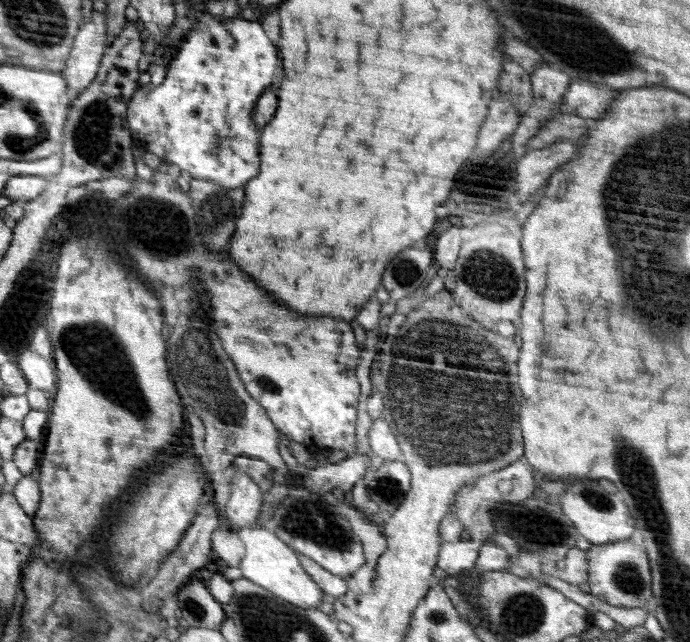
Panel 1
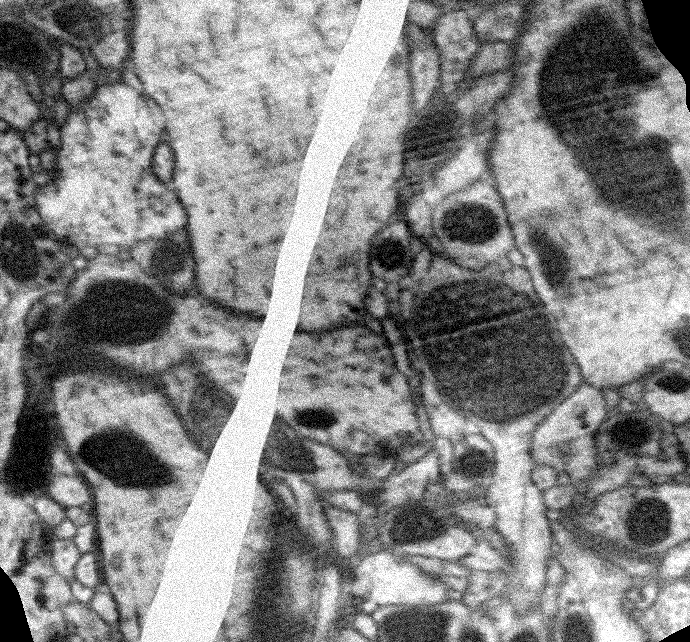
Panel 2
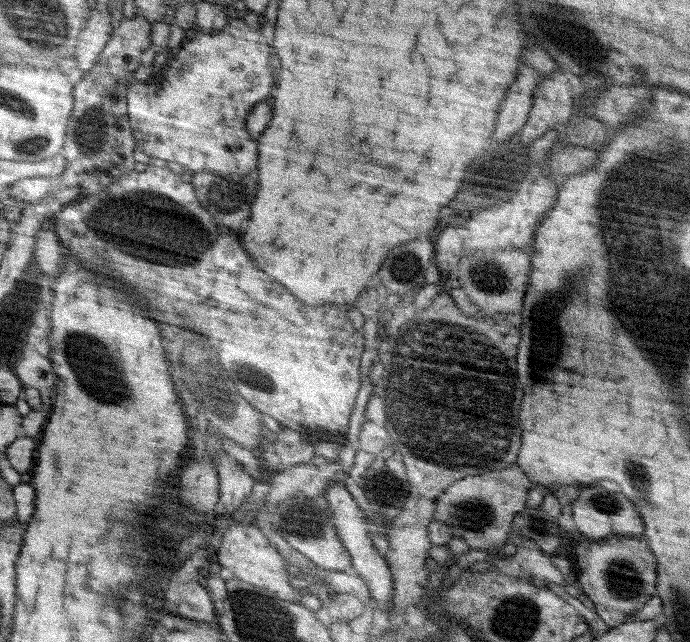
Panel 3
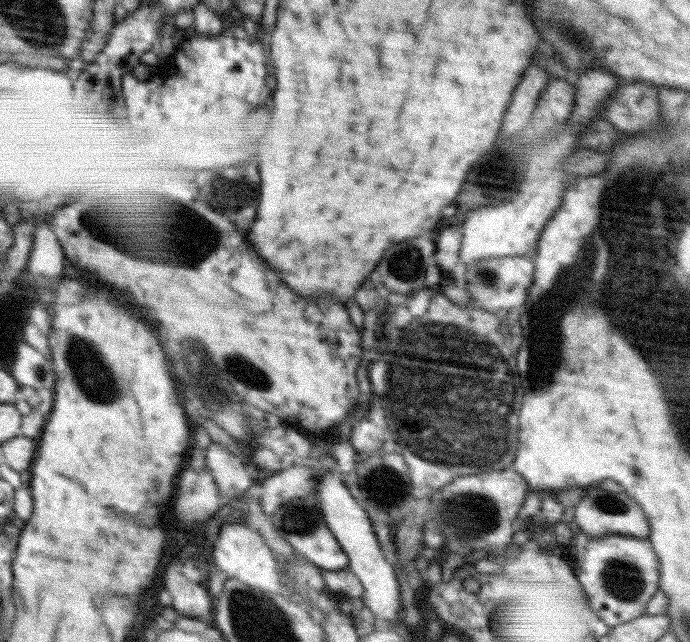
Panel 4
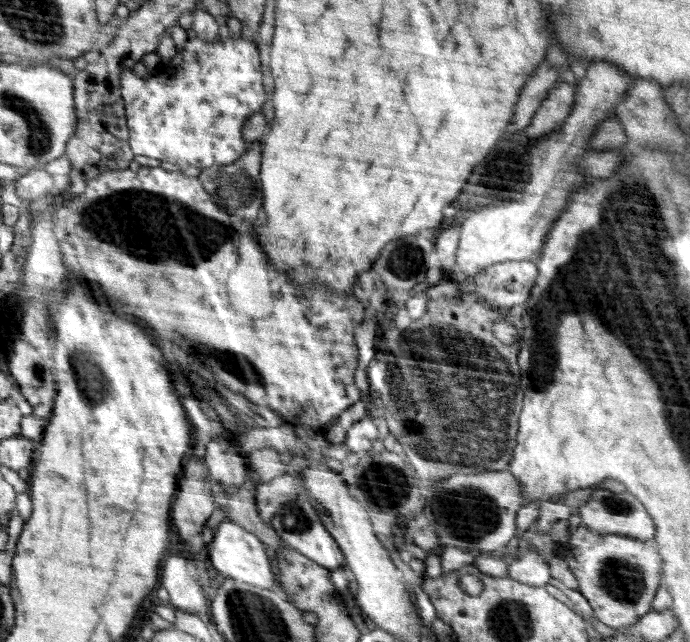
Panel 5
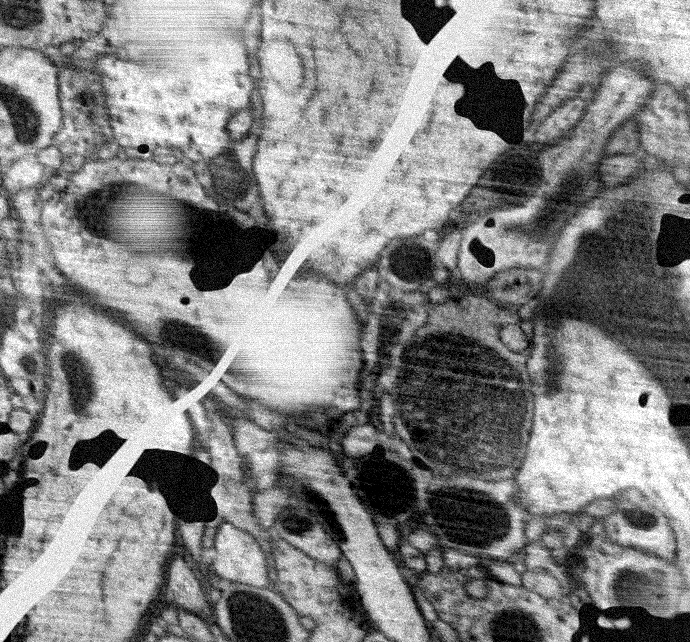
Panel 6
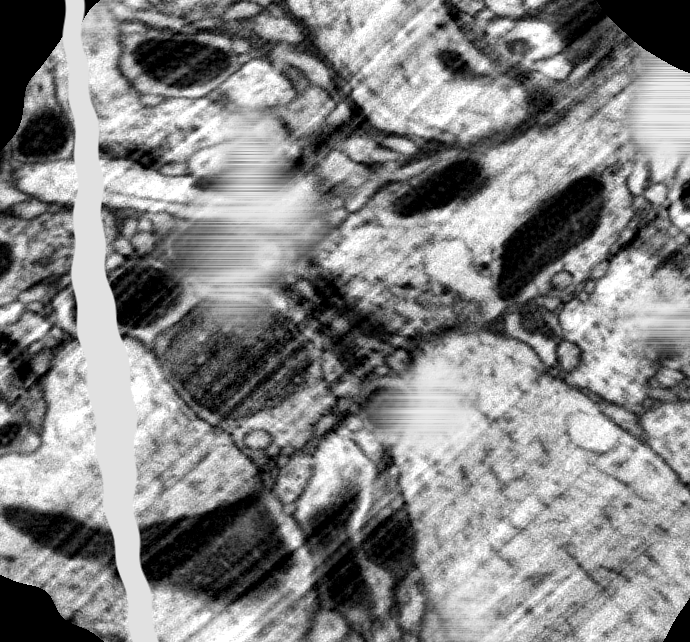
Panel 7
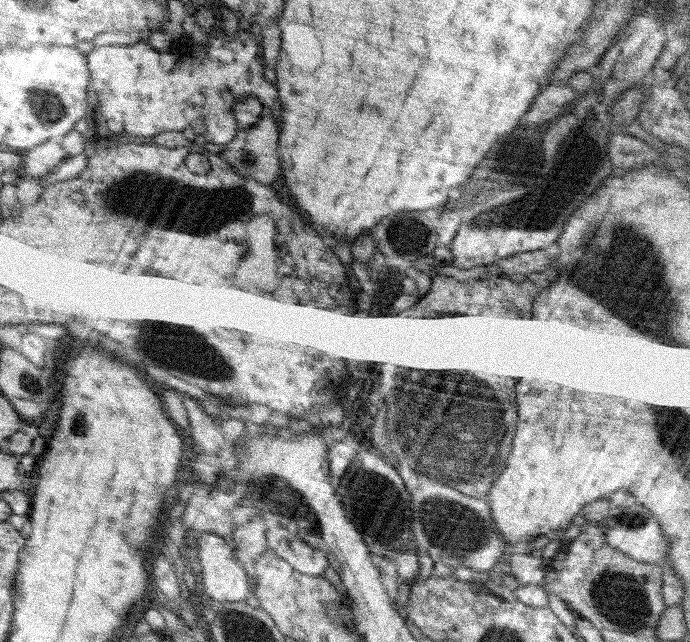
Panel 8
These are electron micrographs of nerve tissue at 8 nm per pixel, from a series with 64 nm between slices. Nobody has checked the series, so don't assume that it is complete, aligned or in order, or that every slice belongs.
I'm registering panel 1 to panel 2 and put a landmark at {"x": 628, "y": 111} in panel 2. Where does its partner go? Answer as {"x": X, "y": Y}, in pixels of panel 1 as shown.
{"x": 676, "y": 236}

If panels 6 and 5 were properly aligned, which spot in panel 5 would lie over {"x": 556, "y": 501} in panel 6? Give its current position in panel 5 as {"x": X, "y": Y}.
{"x": 543, "y": 491}

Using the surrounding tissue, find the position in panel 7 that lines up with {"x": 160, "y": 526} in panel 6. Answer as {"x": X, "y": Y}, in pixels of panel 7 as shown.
{"x": 329, "y": 45}

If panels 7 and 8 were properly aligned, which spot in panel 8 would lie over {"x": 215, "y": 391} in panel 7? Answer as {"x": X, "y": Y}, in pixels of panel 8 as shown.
{"x": 487, "y": 423}

